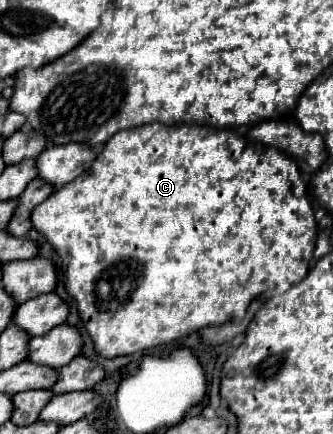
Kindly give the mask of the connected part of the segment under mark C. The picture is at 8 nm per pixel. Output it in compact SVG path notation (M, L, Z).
M149 124L149 128L133 128L113 136L113 140L109 140L97 154L91 168L87 168L73 182L57 188L33 210L31 224L33 230L45 236L59 258L63 258L65 290L75 300L75 308L93 340L97 356L103 358L117 358L155 348L193 334L199 328L219 326L231 318L243 318L253 298L265 290L273 290L279 282L293 286L307 274L317 238L313 206L307 200L307 184L303 182L297 164L293 164L289 156L277 152L275 148L265 148L263 144L249 144L249 140L245 140L245 136L237 134L233 128L225 128L225 132L209 132L209 128L161 128L159 124Z

